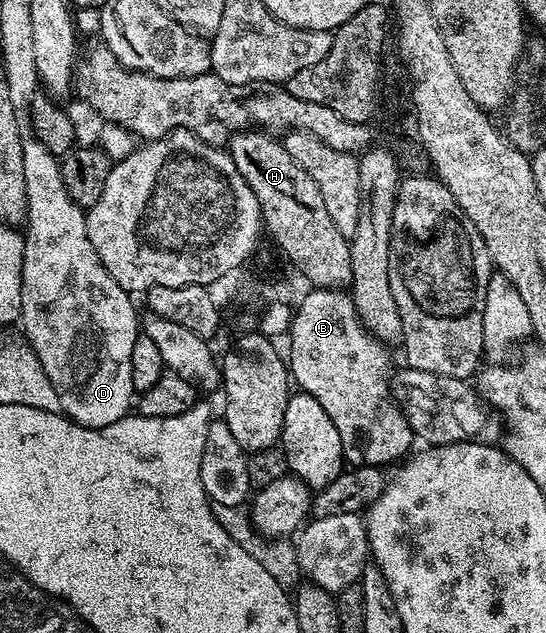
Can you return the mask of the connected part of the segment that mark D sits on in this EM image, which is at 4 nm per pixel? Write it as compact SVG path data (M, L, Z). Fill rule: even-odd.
M35 138L24 140L22 170L26 178L28 214L23 229L24 257L22 258L22 306L19 323L24 324L24 336L29 348L40 359L42 370L50 378L58 394L60 412L83 428L101 428L129 415L134 404L134 389L130 378L130 357L138 335L138 316L132 305L133 297L118 286L114 278L100 265L100 255L88 237L84 221L85 209L75 204L64 185L60 160Z

